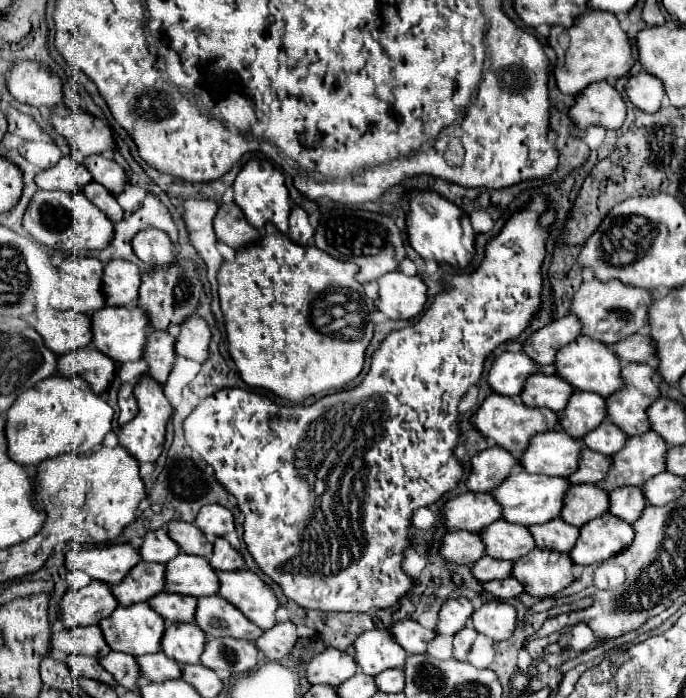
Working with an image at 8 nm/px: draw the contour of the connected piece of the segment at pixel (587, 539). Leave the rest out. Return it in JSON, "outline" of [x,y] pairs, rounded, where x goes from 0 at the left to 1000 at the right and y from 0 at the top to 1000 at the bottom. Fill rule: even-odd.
{"outline":[[[882,734],[844,756],[844,771],[829,788],[829,797],[838,808],[859,811],[905,791],[917,782],[917,774],[923,774],[923,756]]]}

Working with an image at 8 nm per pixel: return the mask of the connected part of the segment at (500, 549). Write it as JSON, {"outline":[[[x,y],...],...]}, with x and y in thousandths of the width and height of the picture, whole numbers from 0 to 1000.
{"outline":[[[724,745],[698,762],[707,782],[707,794],[722,802],[754,802],[777,788],[777,771],[771,771],[768,754],[754,754],[736,745]]]}

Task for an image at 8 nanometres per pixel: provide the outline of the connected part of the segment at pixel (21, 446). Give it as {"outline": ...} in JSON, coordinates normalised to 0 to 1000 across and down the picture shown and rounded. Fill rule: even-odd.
{"outline":[[[71,539],[66,547],[36,559],[10,587],[13,653],[34,668],[54,668],[89,648],[133,650],[162,616],[165,585],[141,567],[115,539]]]}

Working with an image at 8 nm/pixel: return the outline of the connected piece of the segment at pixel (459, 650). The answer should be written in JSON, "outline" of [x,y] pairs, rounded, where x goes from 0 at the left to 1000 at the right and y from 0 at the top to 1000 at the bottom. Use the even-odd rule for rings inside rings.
{"outline":[[[681,894],[678,900],[672,900],[672,903],[660,911],[660,943],[663,943],[663,946],[678,946],[678,940],[681,940],[681,934],[687,931],[692,914],[695,914],[695,905],[690,903],[690,897]]]}

